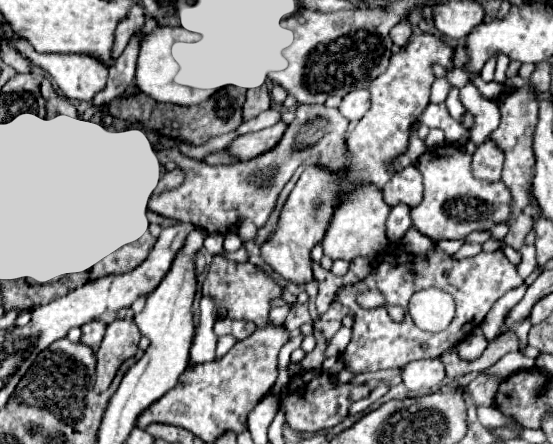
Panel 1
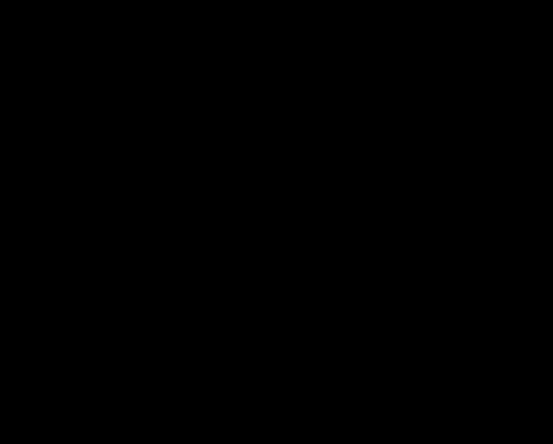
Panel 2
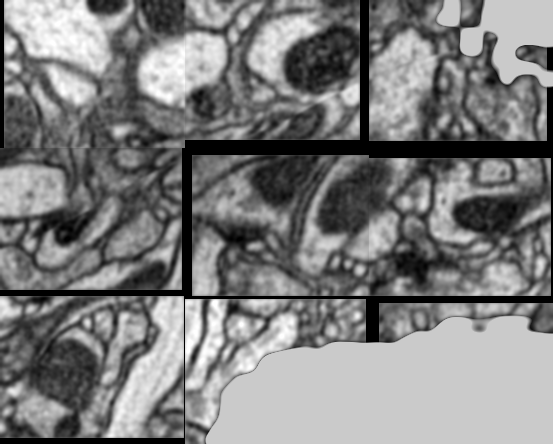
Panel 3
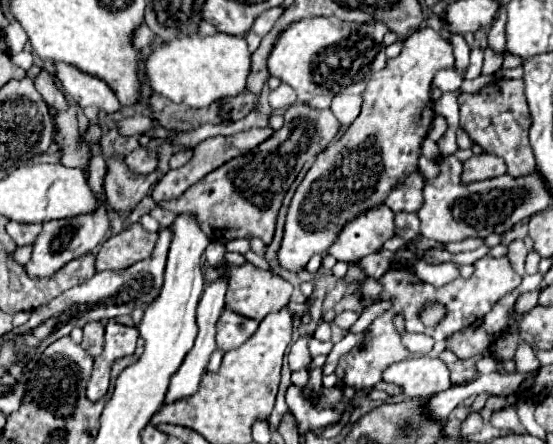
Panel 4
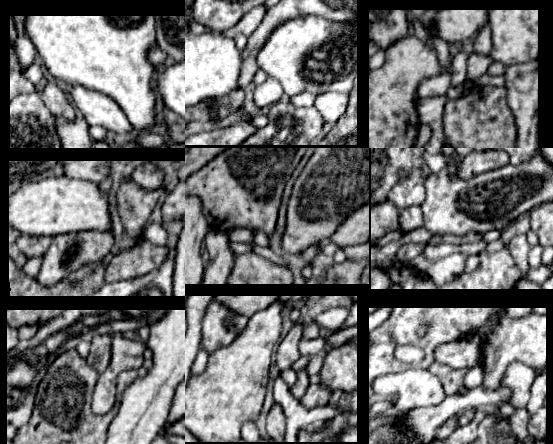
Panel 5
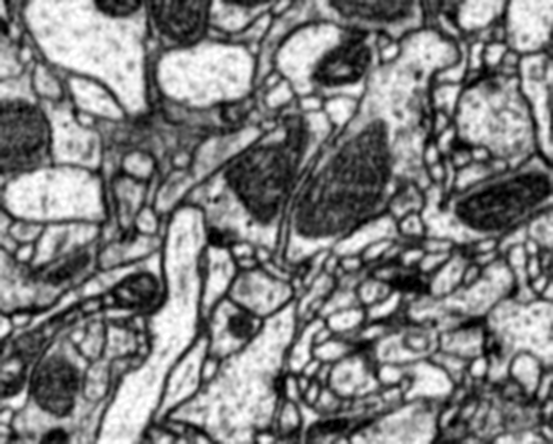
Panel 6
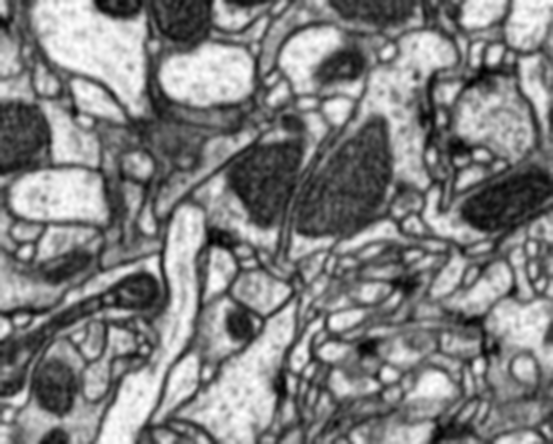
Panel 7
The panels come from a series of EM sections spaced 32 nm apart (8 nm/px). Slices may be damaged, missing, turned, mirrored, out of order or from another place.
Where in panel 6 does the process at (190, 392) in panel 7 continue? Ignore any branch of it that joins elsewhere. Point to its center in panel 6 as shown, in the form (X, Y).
(186, 376)

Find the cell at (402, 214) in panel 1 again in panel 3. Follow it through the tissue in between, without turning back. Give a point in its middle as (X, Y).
(414, 229)

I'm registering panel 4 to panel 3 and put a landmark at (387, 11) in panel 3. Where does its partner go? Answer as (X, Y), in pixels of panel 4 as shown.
(405, 13)

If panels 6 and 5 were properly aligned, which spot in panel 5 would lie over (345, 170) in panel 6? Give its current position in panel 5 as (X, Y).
(345, 157)

